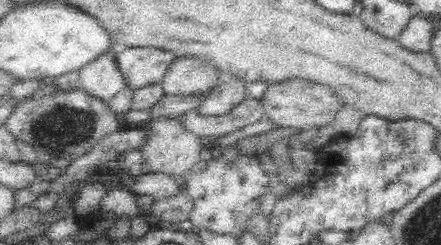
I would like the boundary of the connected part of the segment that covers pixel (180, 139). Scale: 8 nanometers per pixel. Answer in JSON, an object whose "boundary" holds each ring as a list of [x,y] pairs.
{"boundary":[[[154,118],[150,124],[152,124],[152,135],[141,150],[143,160],[150,166],[151,173],[164,173],[184,185],[193,177],[192,171],[201,165],[200,153],[205,146],[200,137],[186,131],[175,118]]]}

